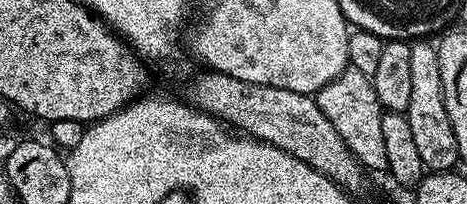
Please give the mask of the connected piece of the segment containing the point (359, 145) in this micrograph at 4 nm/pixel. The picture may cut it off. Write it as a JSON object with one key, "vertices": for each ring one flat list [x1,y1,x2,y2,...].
{"vertices":[[346,67,335,79,327,83,315,95,319,111,327,117,331,127,339,131,343,143,356,155,366,170,379,169,387,170,387,150,383,144,383,112,379,99,375,95,373,82,363,71,355,71]]}

